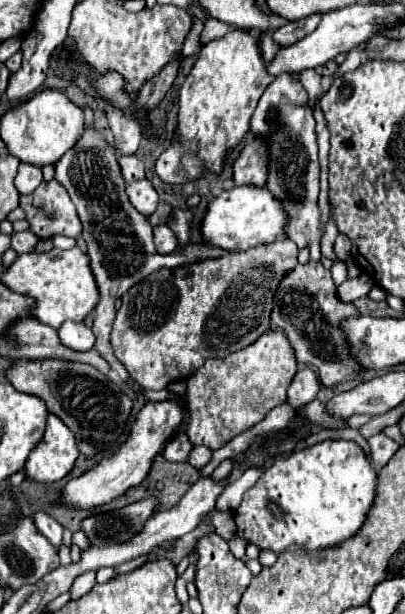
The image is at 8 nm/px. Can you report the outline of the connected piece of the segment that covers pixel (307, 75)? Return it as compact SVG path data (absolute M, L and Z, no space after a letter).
M304 70L304 74L300 76L300 82L302 86L306 88L308 96L310 96L310 106L314 104L316 96L322 94L322 88L320 88L320 76L314 72L314 70Z

